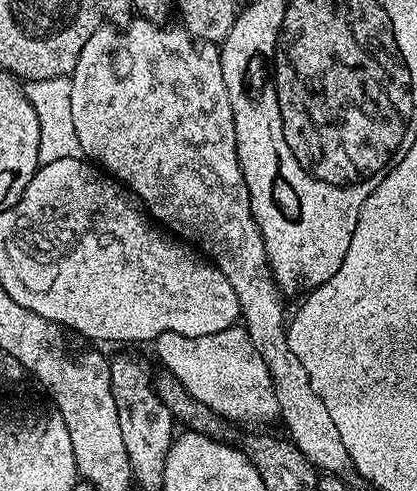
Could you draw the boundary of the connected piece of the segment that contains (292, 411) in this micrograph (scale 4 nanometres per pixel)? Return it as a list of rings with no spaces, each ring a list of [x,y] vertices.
[[[135,17],[122,29],[115,25],[100,25],[93,33],[93,37],[89,37],[89,41],[85,41],[85,49],[81,49],[81,53],[77,57],[75,70],[69,76],[71,81],[71,104],[73,105],[73,129],[77,129],[79,150],[92,164],[98,165],[112,179],[118,179],[122,186],[128,188],[132,196],[142,204],[146,214],[156,224],[162,225],[172,236],[194,245],[210,262],[214,263],[217,269],[221,269],[221,273],[225,273],[229,285],[233,285],[233,289],[237,293],[242,326],[246,328],[249,338],[257,349],[257,353],[261,355],[267,366],[268,375],[271,378],[272,393],[276,397],[277,409],[279,410],[278,418],[287,426],[286,438],[290,439],[296,449],[320,472],[350,472],[352,470],[351,458],[341,441],[342,434],[337,433],[337,425],[333,425],[333,417],[329,417],[329,409],[325,409],[325,401],[321,401],[317,389],[313,389],[313,381],[309,381],[309,373],[305,373],[305,365],[301,365],[301,361],[297,361],[297,357],[287,344],[285,315],[283,319],[285,296],[271,277],[271,269],[267,265],[267,254],[265,253],[263,238],[259,232],[257,221],[251,212],[249,189],[245,185],[245,177],[241,173],[241,165],[237,157],[233,105],[229,105],[229,89],[225,85],[225,77],[221,73],[220,48],[215,45],[200,45],[192,36],[187,34],[182,26],[171,26],[150,23],[147,19]]]

